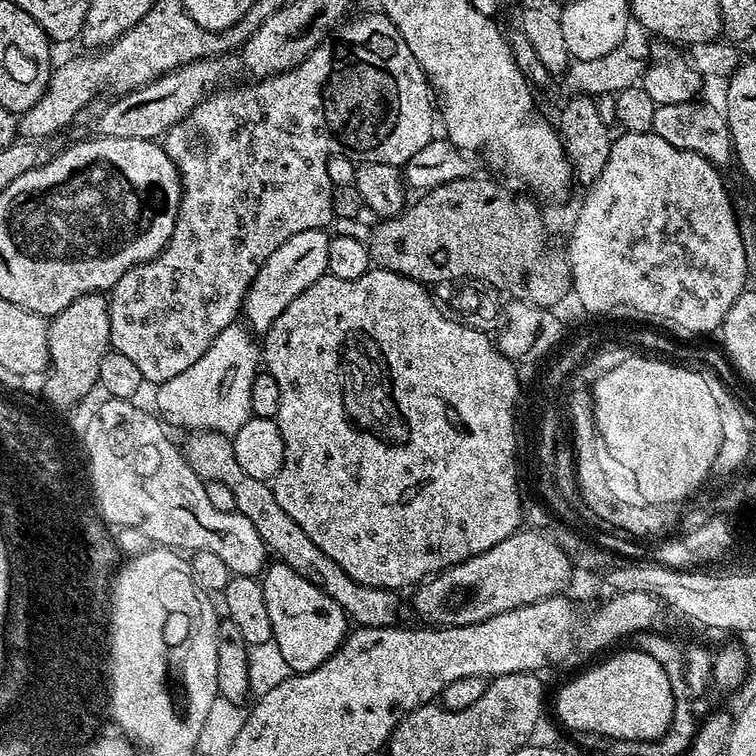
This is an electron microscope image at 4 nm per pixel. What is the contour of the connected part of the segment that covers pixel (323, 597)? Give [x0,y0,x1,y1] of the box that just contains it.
[262,562,350,673]

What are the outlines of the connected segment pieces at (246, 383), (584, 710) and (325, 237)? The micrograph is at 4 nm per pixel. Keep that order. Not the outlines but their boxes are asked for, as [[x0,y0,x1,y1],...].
[[155,322,262,438],[556,650,675,740],[242,229,331,333]]

